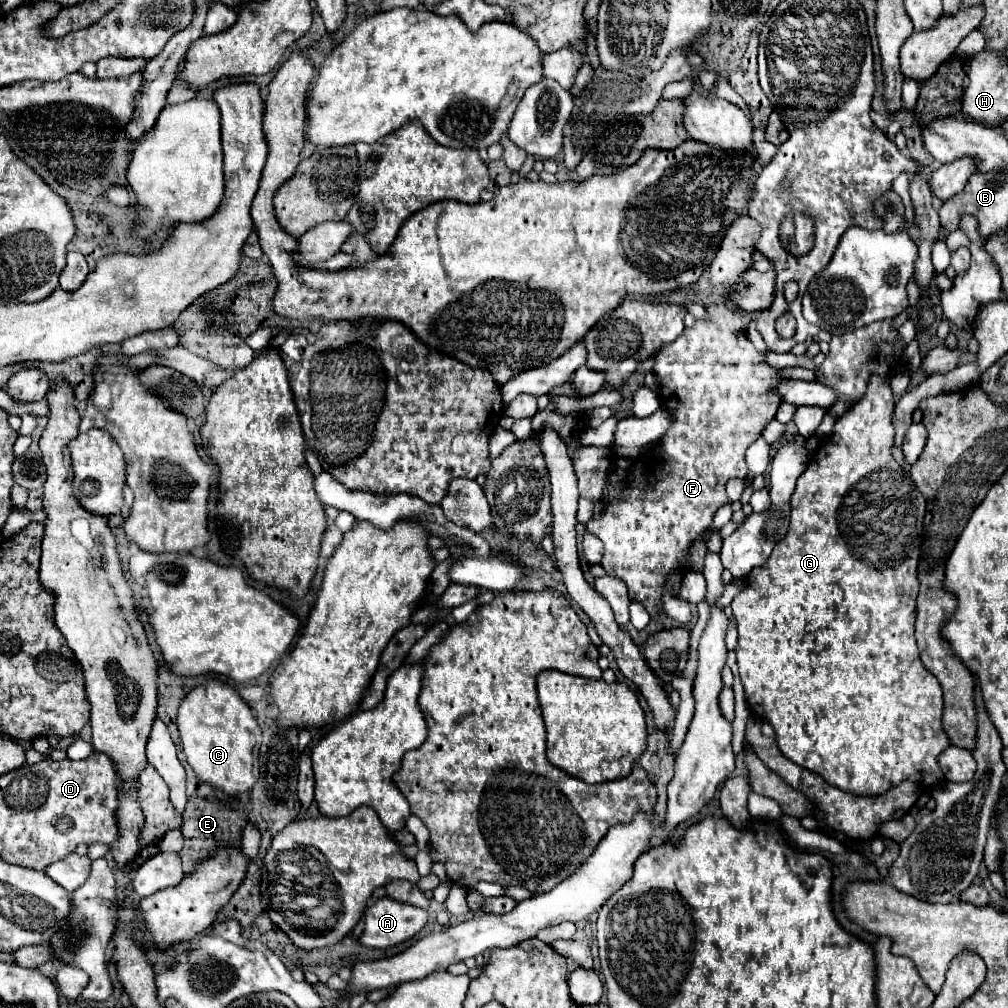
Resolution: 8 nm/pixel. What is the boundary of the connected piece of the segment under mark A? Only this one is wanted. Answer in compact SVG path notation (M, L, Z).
M380 898L366 908L366 926L358 942L368 948L390 948L418 934L426 922L426 910L392 902L392 898Z

